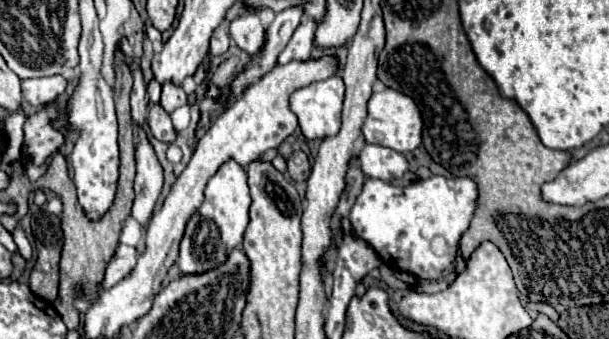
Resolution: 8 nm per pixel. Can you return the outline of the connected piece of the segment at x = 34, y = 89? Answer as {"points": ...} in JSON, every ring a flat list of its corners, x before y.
{"points":[[63,76,21,80,23,98,35,108,41,108,41,106,53,102,57,96,61,96,65,92,65,86,67,86,67,80]]}

